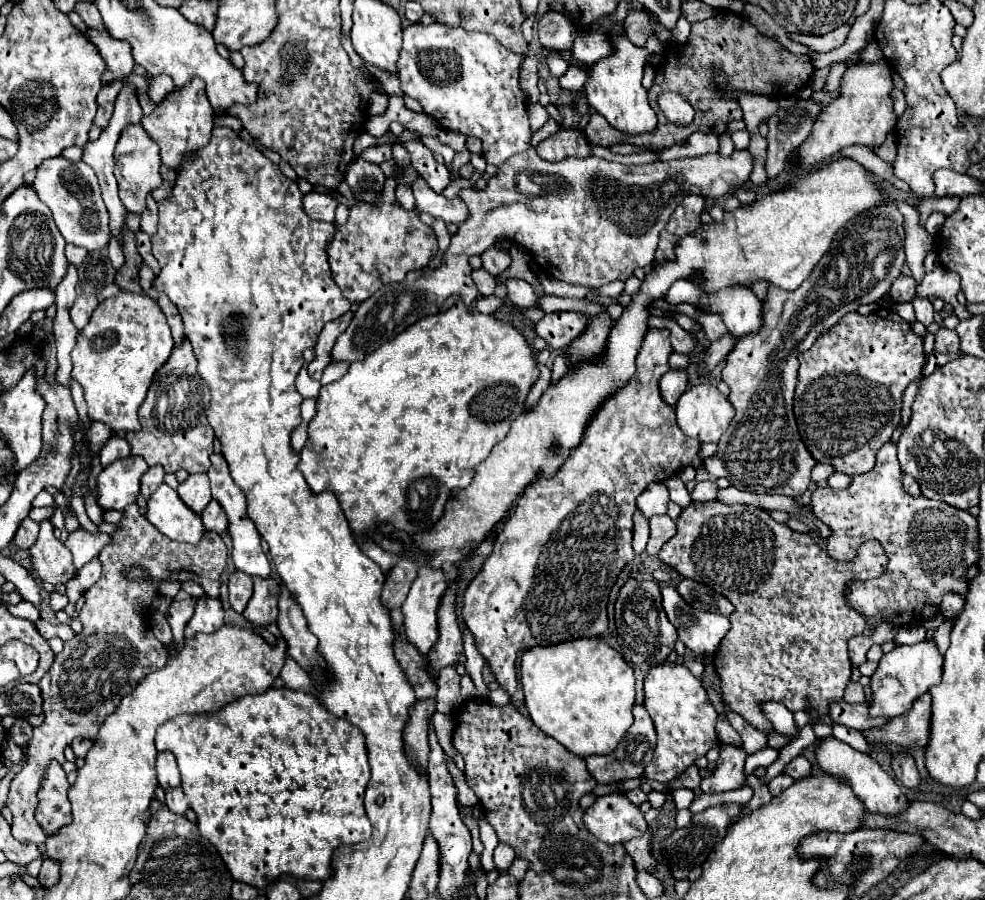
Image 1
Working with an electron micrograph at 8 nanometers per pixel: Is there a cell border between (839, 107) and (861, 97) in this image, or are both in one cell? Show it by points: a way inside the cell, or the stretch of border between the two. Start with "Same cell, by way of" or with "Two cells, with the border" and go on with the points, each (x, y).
Same cell, by way of (847, 110)

